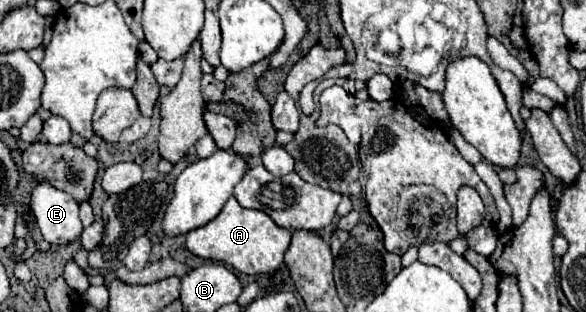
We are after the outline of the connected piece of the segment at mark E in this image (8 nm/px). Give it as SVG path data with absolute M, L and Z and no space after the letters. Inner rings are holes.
M38 184L32 192L30 208L36 216L36 226L40 228L46 242L50 242L50 244L70 244L70 242L80 238L82 222L78 218L78 202L70 194L56 190L50 184Z

